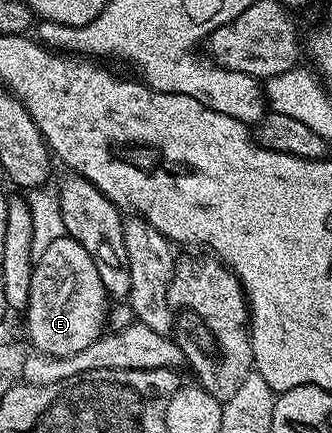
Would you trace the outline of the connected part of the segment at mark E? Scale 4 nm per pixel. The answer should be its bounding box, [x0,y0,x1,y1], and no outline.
[24,237,108,357]

